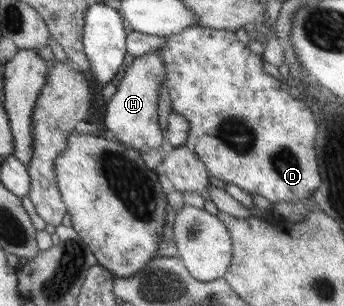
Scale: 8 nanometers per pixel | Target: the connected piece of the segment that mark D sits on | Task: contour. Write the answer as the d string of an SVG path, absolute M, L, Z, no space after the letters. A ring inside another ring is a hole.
M195 24L195 26L191 25L177 34L168 36L167 41L159 48L161 62L165 66L165 82L163 88L168 93L172 112L181 114L189 122L189 133L187 133L187 141L185 141L184 146L203 162L203 166L209 170L211 176L222 180L224 183L234 184L250 195L259 194L259 196L267 199L270 204L277 202L303 202L310 198L312 192L320 185L315 152L315 139L317 138L318 125L316 108L305 107L299 98L293 98L289 94L288 81L286 79L279 80L265 73L261 66L262 57L253 53L247 45L237 41L233 33L233 31L215 30L214 28L202 27Z

